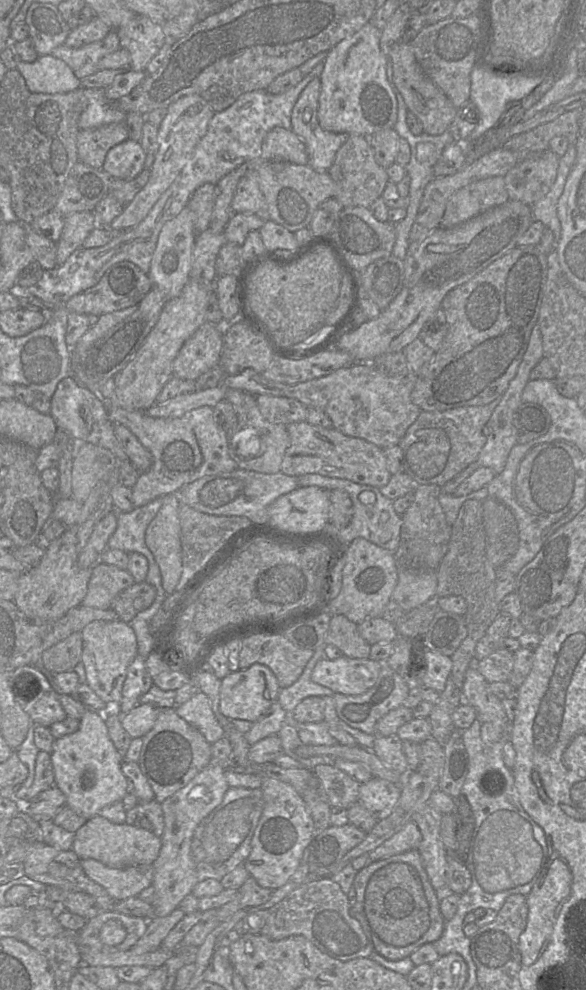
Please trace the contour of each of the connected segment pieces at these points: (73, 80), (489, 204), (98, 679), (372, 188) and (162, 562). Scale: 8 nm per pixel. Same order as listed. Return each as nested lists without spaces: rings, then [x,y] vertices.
[[[52,55],[39,56],[34,62],[20,61],[16,69],[32,93],[67,93],[81,87],[71,68]]]
[[[502,176],[474,181],[456,191],[448,200],[441,227],[452,228],[508,201]]]
[[[96,620],[82,629],[81,661],[86,671],[86,684],[105,702],[120,703],[127,669],[138,655],[136,635],[132,627],[120,620]]]
[[[350,135],[337,151],[328,173],[335,183],[334,198],[343,207],[363,206],[370,208],[376,199],[382,197],[384,189],[390,181],[386,169],[376,162],[373,148],[363,135]]]
[[[178,493],[163,496],[163,504],[145,532],[145,542],[161,573],[167,595],[175,591],[182,574]]]

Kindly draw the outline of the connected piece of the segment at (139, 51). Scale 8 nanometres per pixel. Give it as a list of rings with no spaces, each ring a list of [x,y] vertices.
[[[136,15],[116,32],[120,46],[130,53],[129,68],[138,72],[146,71],[148,63],[167,42],[162,28],[142,15]]]

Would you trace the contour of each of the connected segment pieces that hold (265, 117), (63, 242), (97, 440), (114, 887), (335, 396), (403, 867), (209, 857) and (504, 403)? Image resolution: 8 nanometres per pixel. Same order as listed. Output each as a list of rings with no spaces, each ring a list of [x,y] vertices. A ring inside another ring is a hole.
[[[324,60],[318,63],[300,83],[282,94],[270,94],[266,90],[246,92],[234,102],[234,105],[230,105],[226,112],[229,113],[246,100],[255,99],[252,107],[248,107],[250,108],[248,115],[257,117],[256,134],[260,139],[264,140],[266,134],[275,127],[290,130],[292,109],[296,101],[308,83],[320,77],[323,70]]]
[[[82,211],[64,217],[64,226],[56,242],[56,264],[62,265],[78,248],[91,231],[99,225],[94,212]]]
[[[72,376],[62,379],[50,399],[52,416],[58,429],[66,432],[79,443],[91,443],[110,450],[119,461],[128,461],[127,455],[114,433],[114,425],[108,418],[108,405],[97,394],[79,384]]]
[[[91,858],[80,859],[80,863],[85,874],[101,885],[115,901],[138,896],[153,882],[152,864],[136,864],[116,869]]]
[[[356,362],[337,369],[327,376],[299,384],[282,384],[268,380],[253,369],[245,369],[236,375],[225,375],[225,388],[242,390],[254,396],[272,395],[296,399],[306,407],[322,410],[331,419],[333,427],[343,434],[362,438],[385,449],[398,445],[407,429],[422,410],[411,401],[415,377],[387,376],[370,362]]]
[[[392,862],[370,878],[364,911],[372,931],[386,944],[404,947],[418,941],[430,927],[429,904],[417,870],[406,863]]]
[[[230,787],[222,802],[195,829],[191,857],[199,881],[222,878],[239,865],[244,865],[251,852],[251,840],[264,807],[261,788]]]
[[[538,323],[533,327],[527,350],[518,367],[517,373],[511,380],[507,390],[501,397],[500,403],[494,409],[486,424],[486,443],[479,453],[476,462],[480,467],[491,468],[495,474],[501,473],[506,465],[511,449],[517,444],[516,430],[513,425],[513,416],[521,401],[521,395],[526,384],[530,380],[531,370],[543,358],[542,335]]]

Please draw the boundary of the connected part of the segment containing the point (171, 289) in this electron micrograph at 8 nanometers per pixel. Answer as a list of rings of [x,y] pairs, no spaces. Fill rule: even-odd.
[[[188,206],[176,217],[167,221],[159,233],[148,277],[153,287],[164,292],[168,299],[177,297],[190,279],[195,240],[195,215]]]

